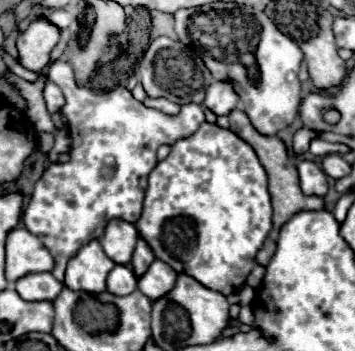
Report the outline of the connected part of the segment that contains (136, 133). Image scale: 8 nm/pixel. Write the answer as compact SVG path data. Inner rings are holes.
M54 61L48 67L48 79L56 83L66 97L62 113L68 119L68 135L72 141L70 161L50 165L36 181L32 199L24 211L24 225L48 247L56 261L52 275L62 281L66 263L82 245L92 241L94 235L100 239L110 219L138 221L148 175L158 163L158 147L174 145L190 137L204 123L204 109L202 105L188 103L182 105L178 115L170 117L144 107L124 87L106 93L78 87L68 61Z

